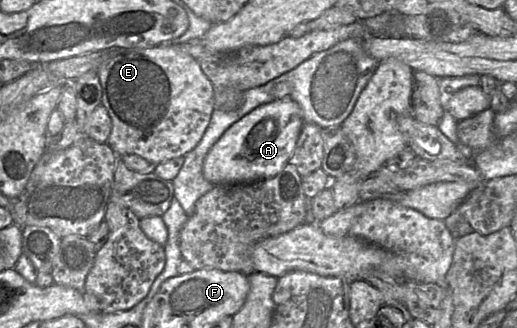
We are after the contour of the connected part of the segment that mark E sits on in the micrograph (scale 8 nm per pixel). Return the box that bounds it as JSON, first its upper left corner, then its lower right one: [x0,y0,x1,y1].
[97,43,214,166]

